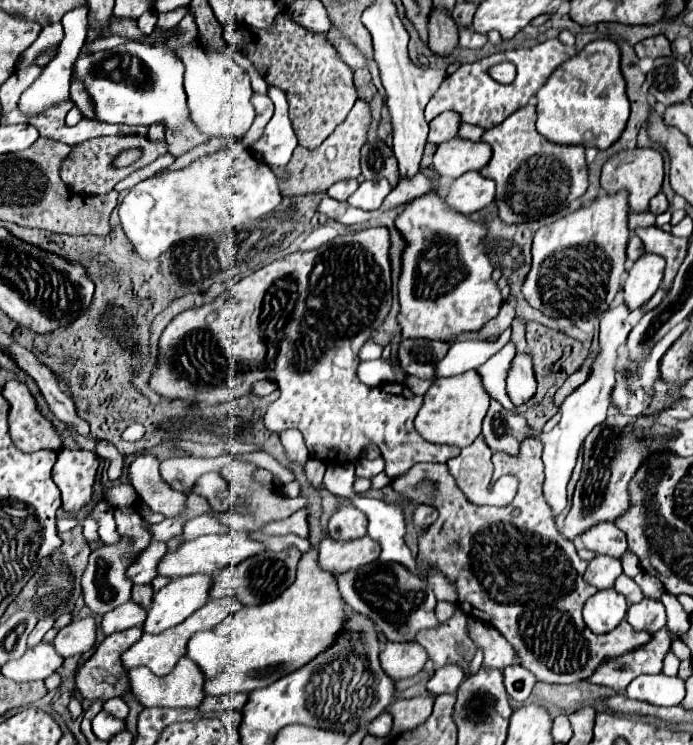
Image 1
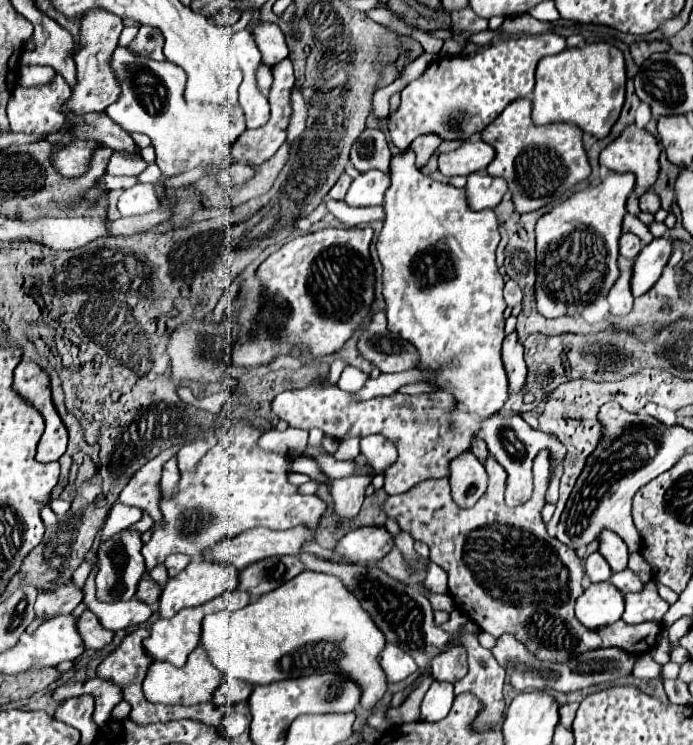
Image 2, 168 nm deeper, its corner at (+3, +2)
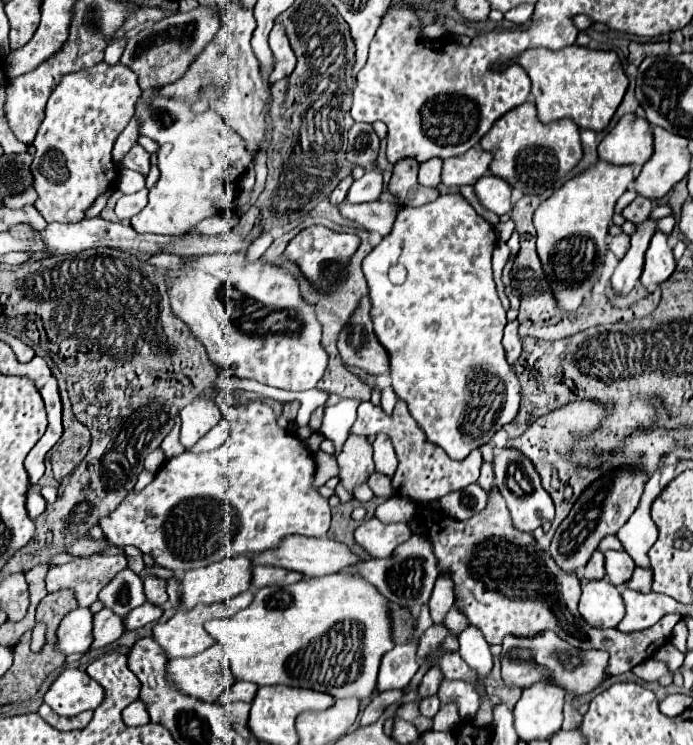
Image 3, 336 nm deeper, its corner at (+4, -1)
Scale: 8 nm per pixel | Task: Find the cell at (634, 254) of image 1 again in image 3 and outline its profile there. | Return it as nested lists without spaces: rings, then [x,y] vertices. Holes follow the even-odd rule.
[[[619,233],[613,237],[613,241],[609,243],[609,251],[613,251],[617,255],[617,259],[623,259],[625,253],[629,251],[629,235]]]

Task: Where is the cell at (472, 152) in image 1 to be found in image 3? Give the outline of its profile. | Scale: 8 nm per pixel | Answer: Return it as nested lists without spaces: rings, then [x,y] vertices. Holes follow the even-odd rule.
[[[479,145],[463,153],[461,157],[451,157],[443,161],[443,185],[475,185],[481,179],[491,163],[491,153],[483,151]]]

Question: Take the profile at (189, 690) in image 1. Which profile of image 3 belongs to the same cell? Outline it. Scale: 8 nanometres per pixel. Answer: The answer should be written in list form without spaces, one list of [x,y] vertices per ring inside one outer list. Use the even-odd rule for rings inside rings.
[[[215,643],[193,657],[171,659],[169,683],[177,685],[185,695],[199,697],[201,701],[217,701],[235,683],[235,677],[221,645]]]

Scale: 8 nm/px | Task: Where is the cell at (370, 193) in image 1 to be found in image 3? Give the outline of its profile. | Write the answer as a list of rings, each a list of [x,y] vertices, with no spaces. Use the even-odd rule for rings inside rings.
[[[367,169],[361,179],[355,179],[349,193],[347,201],[349,203],[367,203],[367,201],[377,201],[383,193],[383,179],[381,171],[377,169]]]

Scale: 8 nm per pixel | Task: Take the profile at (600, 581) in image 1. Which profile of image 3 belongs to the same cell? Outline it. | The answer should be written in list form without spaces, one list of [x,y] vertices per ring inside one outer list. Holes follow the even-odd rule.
[[[595,551],[585,567],[585,579],[603,579],[605,577],[605,557],[601,551]]]

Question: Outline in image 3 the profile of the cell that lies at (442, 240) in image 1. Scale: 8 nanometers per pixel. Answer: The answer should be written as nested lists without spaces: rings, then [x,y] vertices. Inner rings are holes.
[[[441,195],[437,201],[421,205],[421,207],[415,207],[415,209],[411,209],[411,207],[399,207],[393,231],[363,261],[363,273],[365,273],[367,285],[369,285],[373,331],[377,335],[379,343],[389,353],[389,369],[391,369],[391,381],[393,381],[391,387],[397,393],[397,397],[407,403],[409,413],[413,415],[413,419],[417,421],[417,425],[425,431],[427,439],[433,441],[435,445],[443,447],[445,453],[451,459],[465,459],[473,449],[485,445],[503,425],[515,421],[515,417],[519,413],[521,385],[519,385],[519,379],[517,379],[513,367],[507,363],[505,349],[501,345],[503,327],[507,325],[507,319],[505,319],[505,309],[503,309],[503,305],[501,305],[501,301],[497,297],[497,289],[495,289],[495,281],[493,281],[493,271],[491,271],[491,255],[493,255],[495,243],[497,243],[495,229],[481,215],[477,215],[475,209],[461,195]]]

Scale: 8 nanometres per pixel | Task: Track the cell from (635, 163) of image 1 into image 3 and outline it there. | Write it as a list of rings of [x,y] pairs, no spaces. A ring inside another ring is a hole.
[[[635,113],[623,115],[619,123],[599,143],[599,159],[613,165],[641,167],[651,153],[651,125],[645,117],[639,117]]]

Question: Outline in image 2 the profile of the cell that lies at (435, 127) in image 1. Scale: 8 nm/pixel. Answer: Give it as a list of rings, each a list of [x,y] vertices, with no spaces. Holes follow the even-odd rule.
[[[434,132],[420,134],[420,136],[410,144],[410,148],[416,152],[416,166],[422,168],[422,166],[428,162],[428,158],[432,156],[432,152],[434,152],[440,144],[442,144],[442,138],[440,138],[438,134],[434,134]]]

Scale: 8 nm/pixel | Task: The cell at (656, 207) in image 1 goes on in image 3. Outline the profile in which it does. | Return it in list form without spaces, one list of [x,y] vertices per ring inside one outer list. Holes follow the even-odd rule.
[[[635,197],[635,201],[621,211],[621,215],[623,215],[627,221],[631,221],[631,223],[641,223],[641,221],[645,221],[645,219],[651,215],[651,209],[653,209],[653,205],[651,205],[649,199],[645,199],[645,197]]]

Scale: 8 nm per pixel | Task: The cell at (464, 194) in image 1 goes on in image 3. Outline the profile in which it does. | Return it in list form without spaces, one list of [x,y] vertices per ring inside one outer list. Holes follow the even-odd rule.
[[[493,175],[481,177],[475,183],[475,193],[477,193],[481,205],[485,205],[489,211],[493,211],[497,215],[511,213],[511,209],[513,209],[511,185],[501,177],[493,177]]]

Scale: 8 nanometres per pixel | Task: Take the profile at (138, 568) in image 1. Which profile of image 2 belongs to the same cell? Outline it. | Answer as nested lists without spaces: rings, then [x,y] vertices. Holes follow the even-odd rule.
[[[244,424],[232,426],[222,440],[206,452],[194,472],[180,476],[178,494],[170,500],[164,498],[160,504],[166,526],[158,528],[154,524],[154,534],[142,548],[142,556],[146,558],[144,578],[154,566],[162,564],[166,556],[174,552],[198,558],[214,542],[236,536],[254,526],[270,530],[288,530],[298,524],[306,524],[310,528],[318,526],[326,504],[318,496],[298,494],[296,486],[292,486],[286,478],[290,472],[286,456],[260,450],[256,444],[260,434],[260,430]]]

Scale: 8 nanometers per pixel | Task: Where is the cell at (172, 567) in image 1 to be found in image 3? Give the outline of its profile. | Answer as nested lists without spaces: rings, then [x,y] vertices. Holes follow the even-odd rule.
[[[287,537],[277,549],[269,551],[269,553],[259,553],[253,557],[255,565],[277,565],[277,567],[285,567],[285,569],[293,569],[303,573],[305,577],[321,577],[321,575],[329,575],[329,573],[337,573],[343,569],[349,569],[357,563],[361,563],[363,559],[359,555],[355,555],[347,545],[333,541],[333,539],[317,539],[317,537]]]

